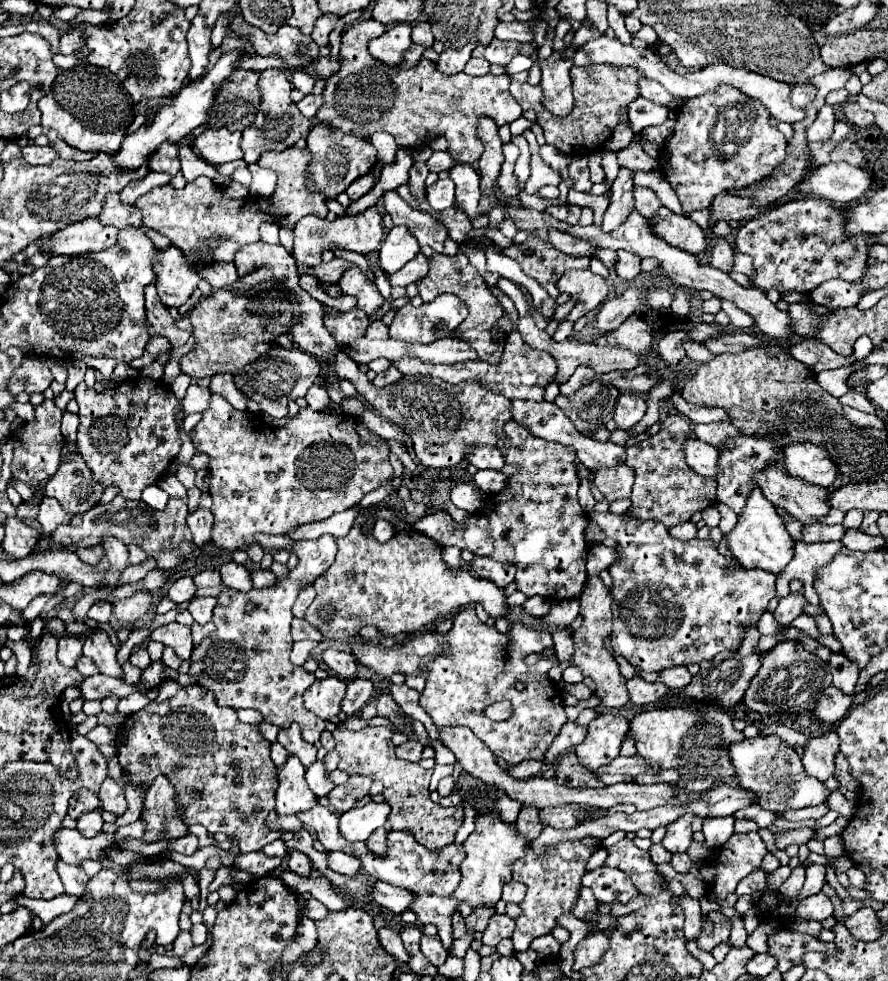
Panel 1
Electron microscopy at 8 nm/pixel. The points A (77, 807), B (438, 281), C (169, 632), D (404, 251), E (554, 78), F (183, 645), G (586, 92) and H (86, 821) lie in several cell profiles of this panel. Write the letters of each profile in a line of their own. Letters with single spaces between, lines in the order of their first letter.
A
B
C F
D
E
G
H

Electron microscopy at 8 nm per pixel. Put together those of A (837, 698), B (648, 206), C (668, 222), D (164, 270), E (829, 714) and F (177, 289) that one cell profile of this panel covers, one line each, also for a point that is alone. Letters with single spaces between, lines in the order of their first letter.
A E
B
C
D F

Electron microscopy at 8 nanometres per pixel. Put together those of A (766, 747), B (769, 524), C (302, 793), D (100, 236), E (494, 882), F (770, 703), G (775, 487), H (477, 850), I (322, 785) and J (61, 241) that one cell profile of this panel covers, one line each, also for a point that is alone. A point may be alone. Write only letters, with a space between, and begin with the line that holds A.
A
B
C
D J
E H
F
G
I

